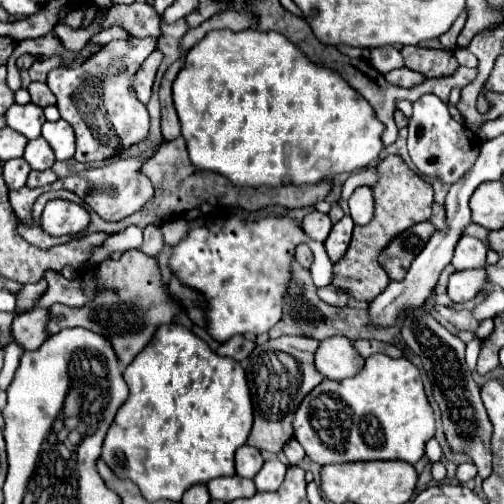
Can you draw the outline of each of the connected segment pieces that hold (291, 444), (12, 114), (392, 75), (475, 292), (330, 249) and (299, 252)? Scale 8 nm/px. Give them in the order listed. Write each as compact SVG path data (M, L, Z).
M290 438L286 444L284 444L284 454L286 454L286 458L290 460L290 464L294 466L294 464L298 464L306 454L304 454L304 448L300 448L300 444L294 440L294 438Z
M12 104L6 112L6 122L12 130L24 134L28 140L38 138L40 136L40 128L46 122L44 118L44 110L36 104Z
M400 68L400 70L392 70L388 74L384 74L384 78L390 82L390 84L396 84L396 86L404 86L404 88L410 88L414 84L420 84L424 82L424 76L408 70L408 68Z
M464 270L454 272L448 282L448 296L454 302L468 302L480 296L486 288L486 270Z
M344 216L340 222L336 222L332 226L332 232L324 242L328 258L332 262L338 262L346 254L348 244L350 244L350 236L352 236L352 228L354 228L354 222L350 216Z
M300 244L300 246L296 248L296 262L298 262L302 268L308 270L310 264L312 264L312 258L314 258L314 256L312 256L312 252L310 252L310 248L308 248L306 244L304 244L304 246Z

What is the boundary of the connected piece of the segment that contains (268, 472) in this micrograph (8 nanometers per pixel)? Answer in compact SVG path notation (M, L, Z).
M272 458L264 462L262 470L254 478L254 484L258 490L264 490L264 492L278 490L280 484L284 482L284 476L286 476L286 466L278 458Z

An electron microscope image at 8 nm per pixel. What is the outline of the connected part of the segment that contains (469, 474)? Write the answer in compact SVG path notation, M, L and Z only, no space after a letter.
M468 460L468 462L464 462L464 464L460 464L460 466L458 466L456 478L458 478L460 482L468 482L468 480L476 478L476 474L478 474L478 470L476 470L476 464L474 464L472 460Z

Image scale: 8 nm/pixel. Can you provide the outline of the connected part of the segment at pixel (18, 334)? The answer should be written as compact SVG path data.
M36 306L34 310L16 316L12 324L14 340L24 346L24 350L36 350L40 344L48 338L48 320L50 320L50 310Z

